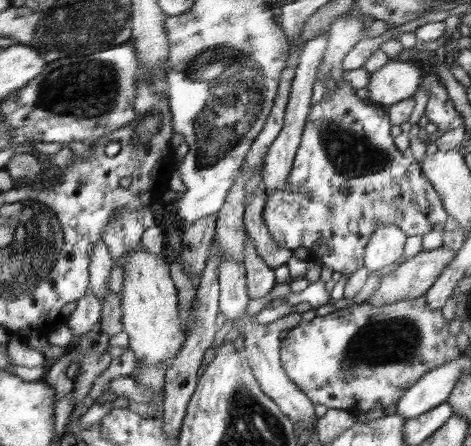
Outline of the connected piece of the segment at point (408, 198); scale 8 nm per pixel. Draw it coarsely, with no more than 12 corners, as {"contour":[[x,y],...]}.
{"contour":[[348,82],[311,108],[264,220],[350,277],[376,227],[446,226],[439,191]]}

